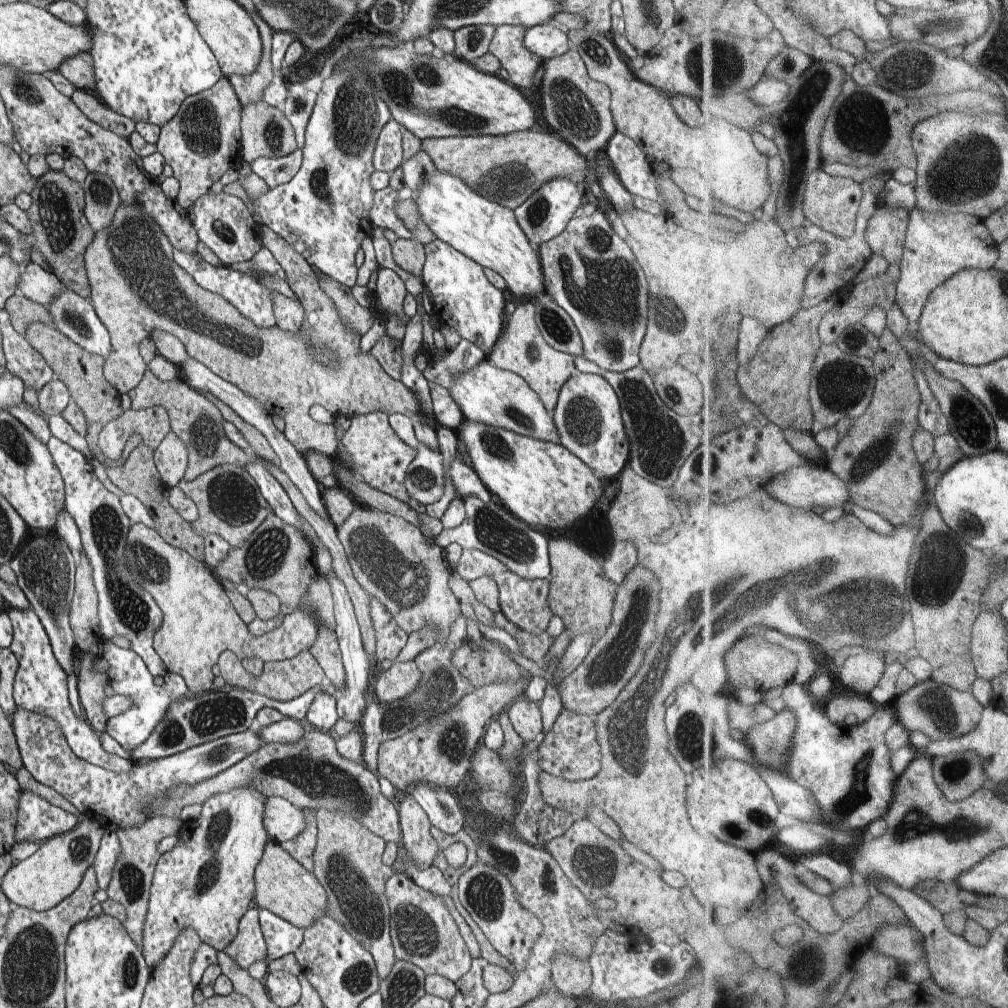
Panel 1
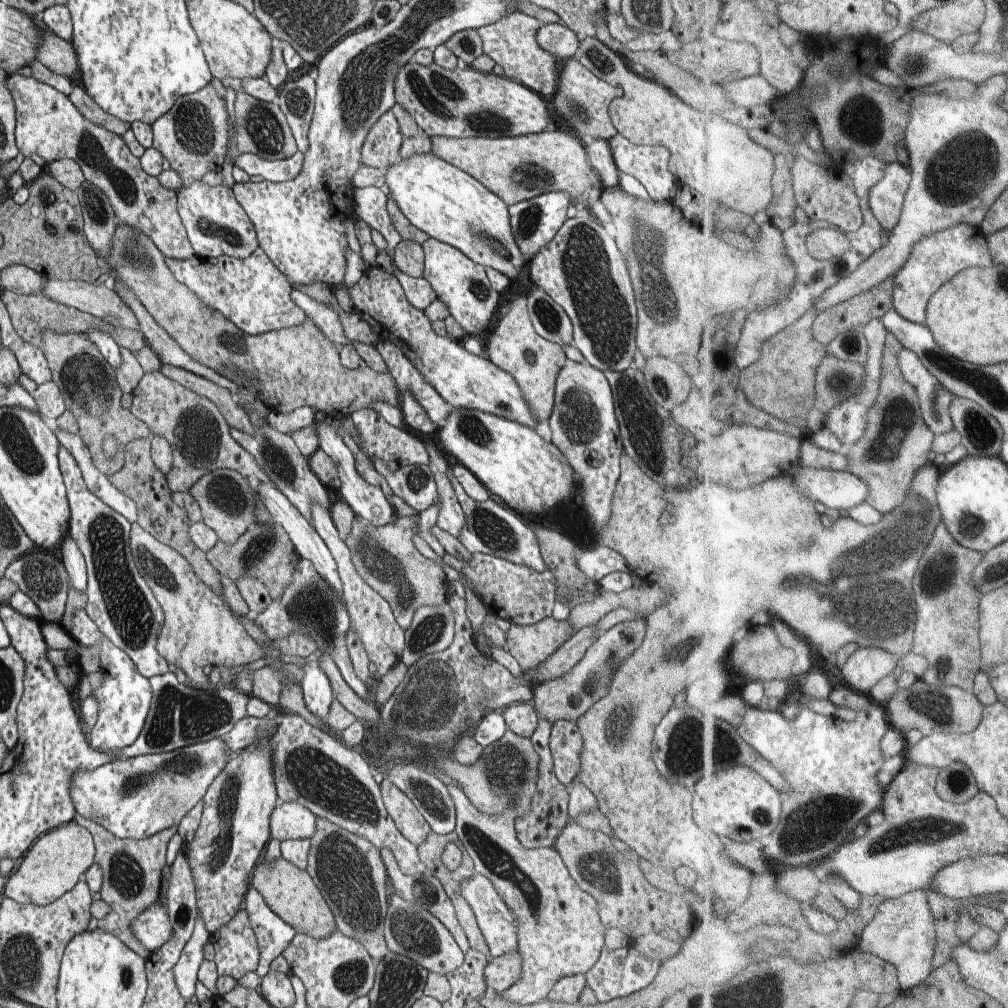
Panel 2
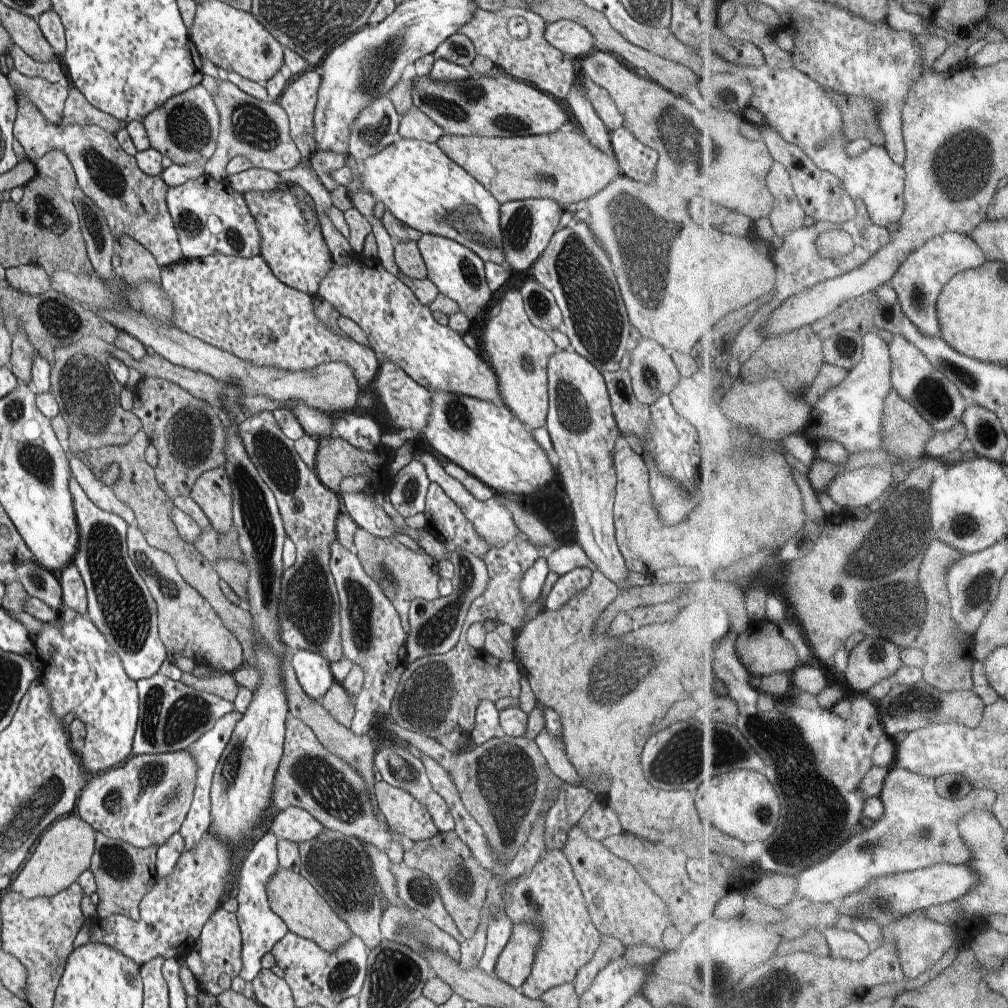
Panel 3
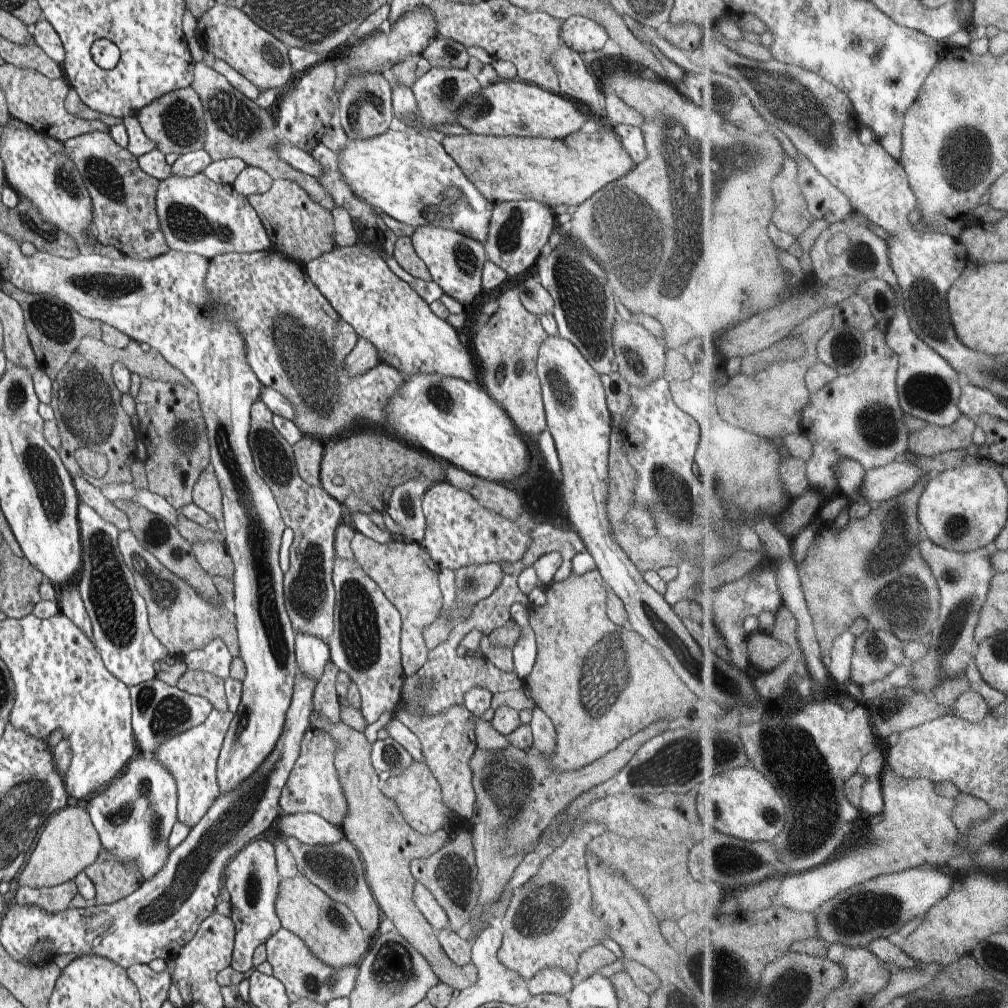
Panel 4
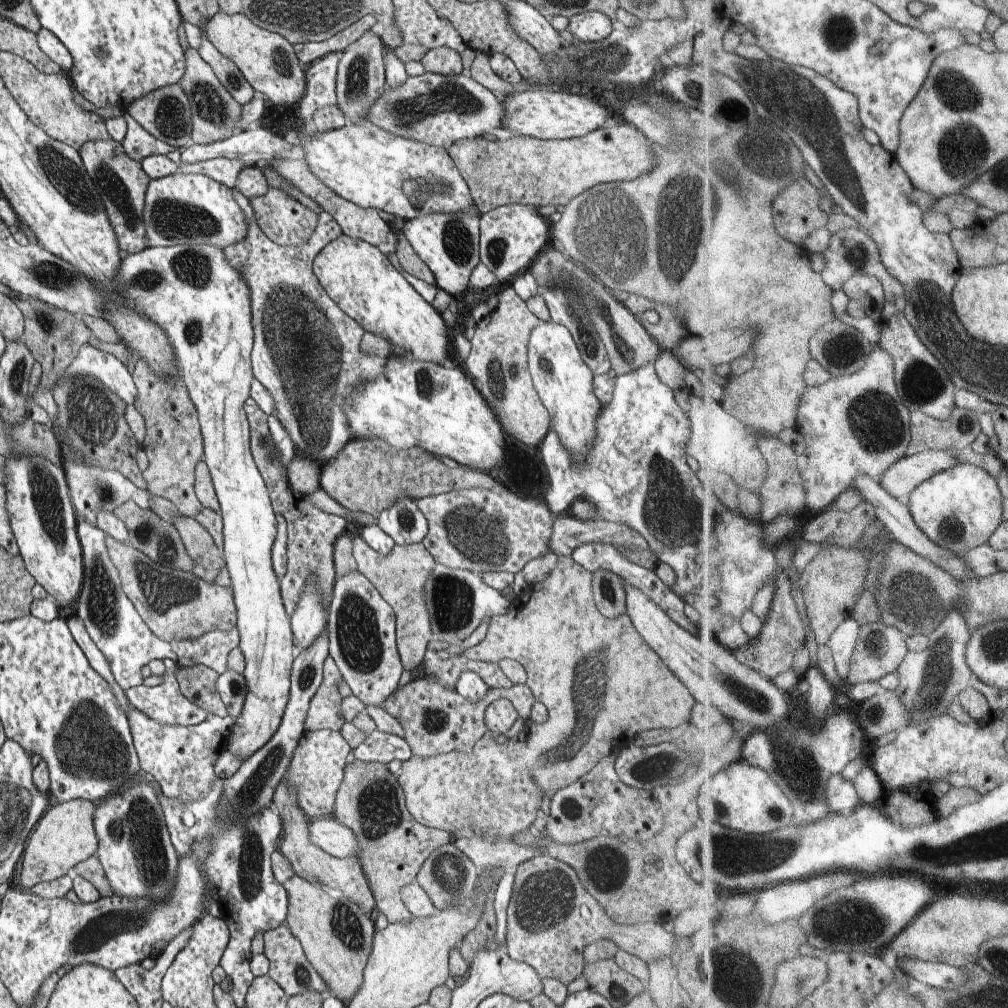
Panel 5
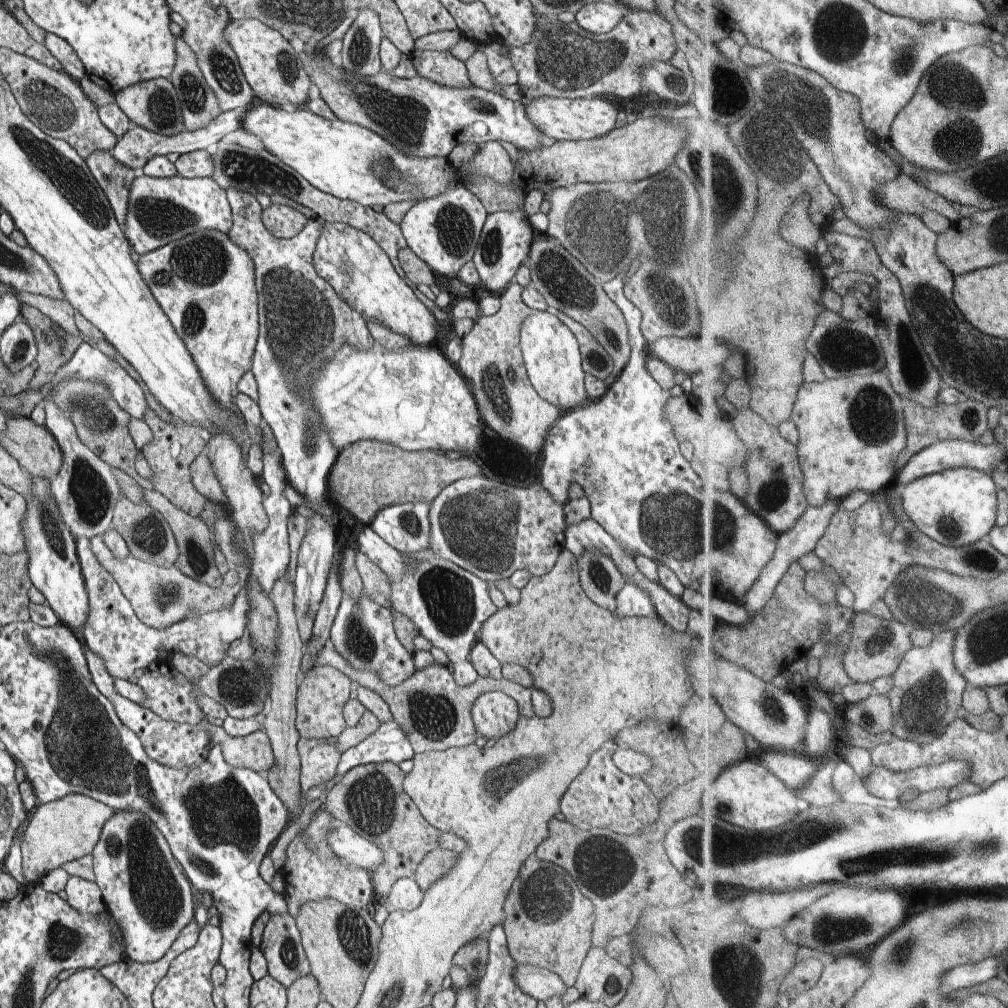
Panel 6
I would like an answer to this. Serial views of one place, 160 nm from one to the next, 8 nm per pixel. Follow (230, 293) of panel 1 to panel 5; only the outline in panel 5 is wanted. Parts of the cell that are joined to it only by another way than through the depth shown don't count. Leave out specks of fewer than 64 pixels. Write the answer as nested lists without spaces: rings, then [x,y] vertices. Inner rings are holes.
[[[235,188],[233,195],[247,220],[247,235],[239,243],[226,247],[225,259],[236,269],[248,285],[251,294],[251,323],[253,326],[253,349],[251,365],[253,376],[267,388],[276,403],[275,414],[284,428],[291,434],[297,452],[321,463],[333,459],[337,452],[352,439],[347,414],[343,409],[345,400],[356,387],[364,382],[375,381],[384,372],[387,361],[382,358],[364,356],[360,343],[365,330],[333,301],[321,287],[313,273],[315,256],[334,239],[343,234],[336,219],[326,211],[319,219],[310,240],[302,246],[283,247],[272,242],[260,230],[250,199]]]

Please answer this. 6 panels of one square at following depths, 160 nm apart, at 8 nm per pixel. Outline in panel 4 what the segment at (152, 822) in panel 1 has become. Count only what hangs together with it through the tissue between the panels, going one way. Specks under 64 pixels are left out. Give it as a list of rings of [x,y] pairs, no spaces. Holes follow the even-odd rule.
[[[102,847],[96,862],[84,870],[94,883],[94,903],[111,905],[132,894],[143,884],[143,876],[135,860],[121,863],[108,849]]]

